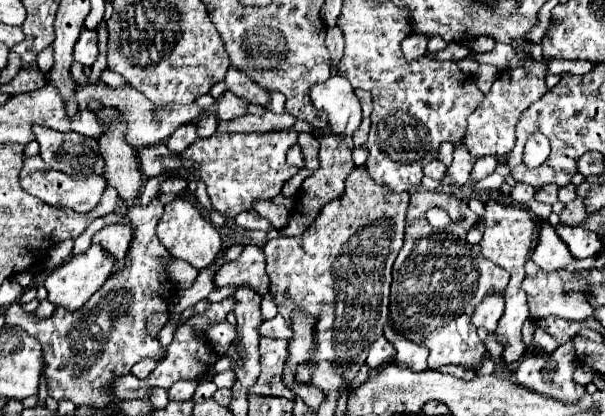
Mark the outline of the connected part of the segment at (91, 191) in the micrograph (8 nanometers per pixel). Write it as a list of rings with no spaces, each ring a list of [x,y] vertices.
[[[31,156],[31,158],[25,158],[25,164],[21,168],[21,188],[25,192],[41,198],[49,206],[69,208],[75,212],[91,212],[99,204],[99,200],[107,188],[107,182],[99,174],[69,176],[69,174],[61,174],[59,170],[47,170],[41,156]]]

